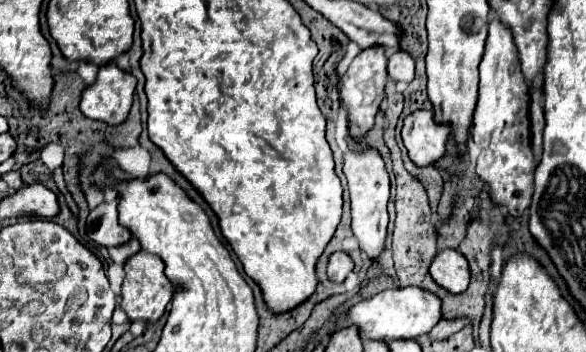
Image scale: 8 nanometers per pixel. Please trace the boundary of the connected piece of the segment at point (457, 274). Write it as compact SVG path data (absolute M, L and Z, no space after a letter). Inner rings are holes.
M455 249L439 251L429 267L429 275L439 287L447 289L453 295L459 295L469 287L467 259Z

